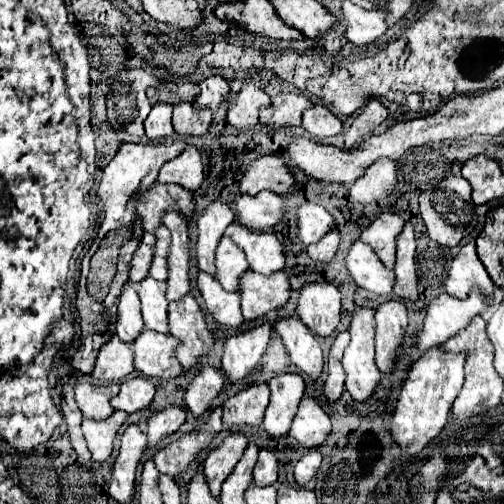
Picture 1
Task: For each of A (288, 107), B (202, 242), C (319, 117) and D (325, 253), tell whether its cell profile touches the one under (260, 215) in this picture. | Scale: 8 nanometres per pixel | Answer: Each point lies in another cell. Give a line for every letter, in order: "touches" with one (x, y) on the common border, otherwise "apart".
A: apart
B: touches (232, 212)
C: apart
D: apart

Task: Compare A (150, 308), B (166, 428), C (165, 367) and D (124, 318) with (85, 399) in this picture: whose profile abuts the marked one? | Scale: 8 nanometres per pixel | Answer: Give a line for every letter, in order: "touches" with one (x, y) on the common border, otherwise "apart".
A: apart
B: apart
C: apart
D: apart

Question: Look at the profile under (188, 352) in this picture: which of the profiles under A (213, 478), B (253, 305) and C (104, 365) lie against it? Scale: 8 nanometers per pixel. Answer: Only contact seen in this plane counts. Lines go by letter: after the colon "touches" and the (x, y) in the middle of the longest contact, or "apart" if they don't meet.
A: apart
B: apart
C: apart

